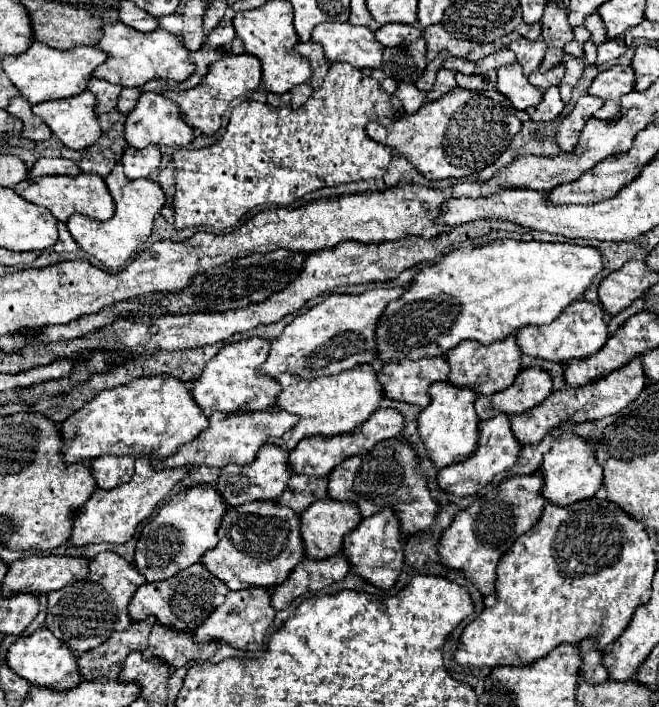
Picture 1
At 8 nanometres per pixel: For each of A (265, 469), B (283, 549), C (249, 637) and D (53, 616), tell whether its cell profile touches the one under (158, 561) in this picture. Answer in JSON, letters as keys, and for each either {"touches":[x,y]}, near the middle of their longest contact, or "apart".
{"A":{"touches":[222,496]},"B":{"touches":[217,535]},"C":"apart","D":{"touches":[139,572]}}

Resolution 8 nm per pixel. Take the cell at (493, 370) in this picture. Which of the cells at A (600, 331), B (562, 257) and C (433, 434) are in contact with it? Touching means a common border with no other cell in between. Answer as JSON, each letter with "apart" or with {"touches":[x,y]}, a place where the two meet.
{"A":{"touches":[517,343]},"B":{"touches":[479,342]},"C":{"touches":[464,385]}}

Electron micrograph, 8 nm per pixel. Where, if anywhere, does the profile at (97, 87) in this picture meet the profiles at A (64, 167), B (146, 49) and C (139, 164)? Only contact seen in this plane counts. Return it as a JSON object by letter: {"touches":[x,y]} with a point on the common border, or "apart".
{"A":"apart","B":{"touches":[108,81]},"C":"apart"}

